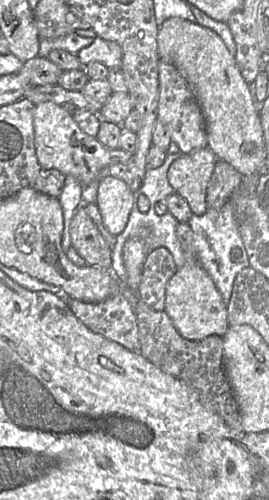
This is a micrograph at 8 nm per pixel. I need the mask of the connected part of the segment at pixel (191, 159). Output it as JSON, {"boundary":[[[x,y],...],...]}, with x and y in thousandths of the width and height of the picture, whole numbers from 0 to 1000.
{"boundary":[[[762,294],[680,308],[625,338],[628,368],[695,402],[725,430],[755,430],[773,418],[766,382],[803,320],[799,308]]]}

